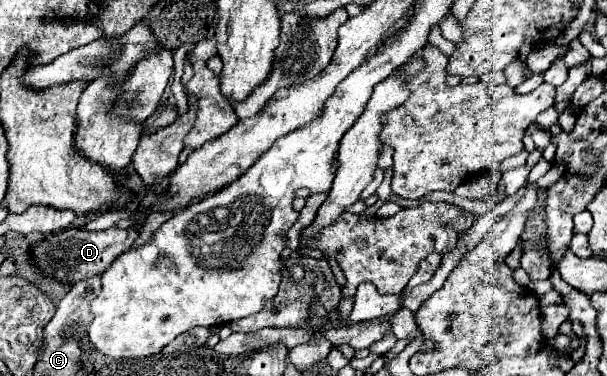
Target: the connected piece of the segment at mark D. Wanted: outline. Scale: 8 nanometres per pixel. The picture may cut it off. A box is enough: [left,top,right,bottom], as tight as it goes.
[28,227,138,283]

